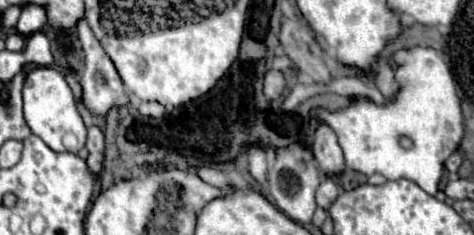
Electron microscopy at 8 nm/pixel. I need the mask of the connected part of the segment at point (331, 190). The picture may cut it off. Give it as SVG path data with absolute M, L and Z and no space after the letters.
M324 178L316 190L316 202L322 208L328 208L338 196L338 184L332 178Z

